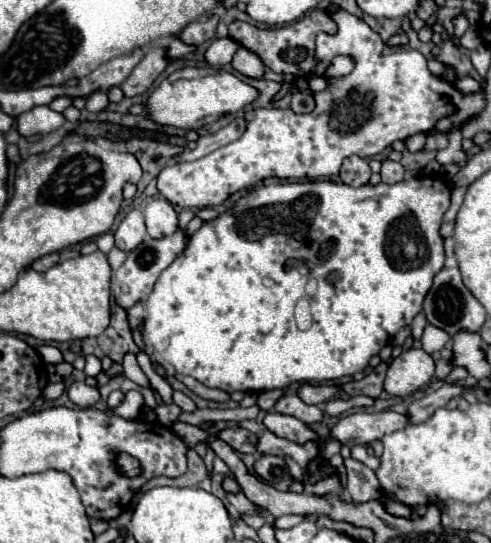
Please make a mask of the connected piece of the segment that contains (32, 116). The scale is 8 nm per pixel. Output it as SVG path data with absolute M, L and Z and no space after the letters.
M34 106L28 112L22 112L16 118L18 124L18 132L22 136L32 136L32 134L44 134L44 132L52 132L56 128L60 128L66 122L66 118L60 112L48 110L48 106Z

